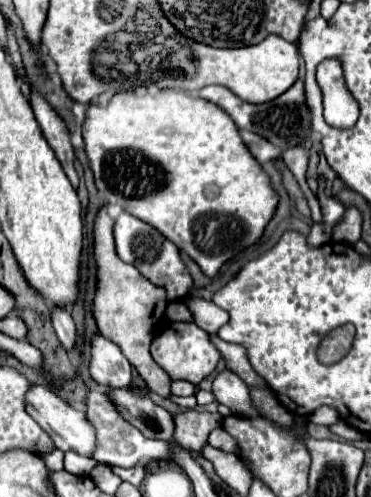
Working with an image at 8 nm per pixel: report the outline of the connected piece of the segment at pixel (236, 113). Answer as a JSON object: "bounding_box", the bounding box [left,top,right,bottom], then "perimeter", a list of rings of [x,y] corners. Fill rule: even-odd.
{"bounding_box":[200,80,310,150],"perimeter":[[[296,80],[282,96],[274,98],[272,102],[264,102],[264,104],[244,102],[238,96],[234,96],[228,88],[222,88],[222,86],[206,86],[200,90],[200,96],[220,106],[236,122],[238,128],[250,130],[282,150],[300,146],[310,136],[310,108],[306,106],[306,90],[304,90],[302,80]]]}

